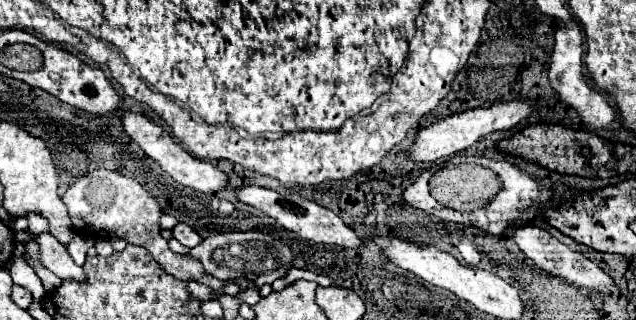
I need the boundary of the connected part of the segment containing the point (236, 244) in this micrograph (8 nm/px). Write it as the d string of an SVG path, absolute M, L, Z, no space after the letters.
M230 232L230 234L216 234L202 240L198 246L190 250L190 256L200 260L204 270L218 278L218 280L234 280L234 278L248 278L256 280L260 286L272 284L276 278L284 274L292 264L292 252L280 240L266 236L262 232Z

